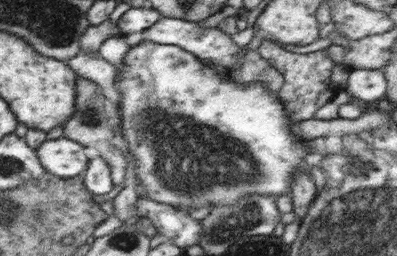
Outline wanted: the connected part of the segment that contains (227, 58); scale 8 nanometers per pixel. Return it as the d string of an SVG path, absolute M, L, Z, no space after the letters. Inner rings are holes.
M163 17L158 23L150 26L144 32L129 35L127 42L131 47L140 46L142 42L156 42L158 44L180 46L184 50L192 52L202 61L226 70L238 64L238 57L240 57L240 52L242 52L242 48L236 46L234 40L224 32L221 32L217 27L206 28L202 23L188 22L180 18L169 17Z

